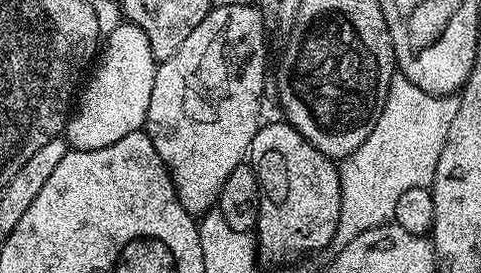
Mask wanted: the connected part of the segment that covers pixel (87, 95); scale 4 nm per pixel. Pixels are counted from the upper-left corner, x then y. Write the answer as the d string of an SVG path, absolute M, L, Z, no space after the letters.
M120 22L119 27L105 37L97 55L97 66L86 76L87 84L85 79L78 92L65 128L68 148L72 151L105 149L105 145L113 145L113 141L121 141L121 137L140 130L147 122L156 66L149 37L145 37L136 23Z

